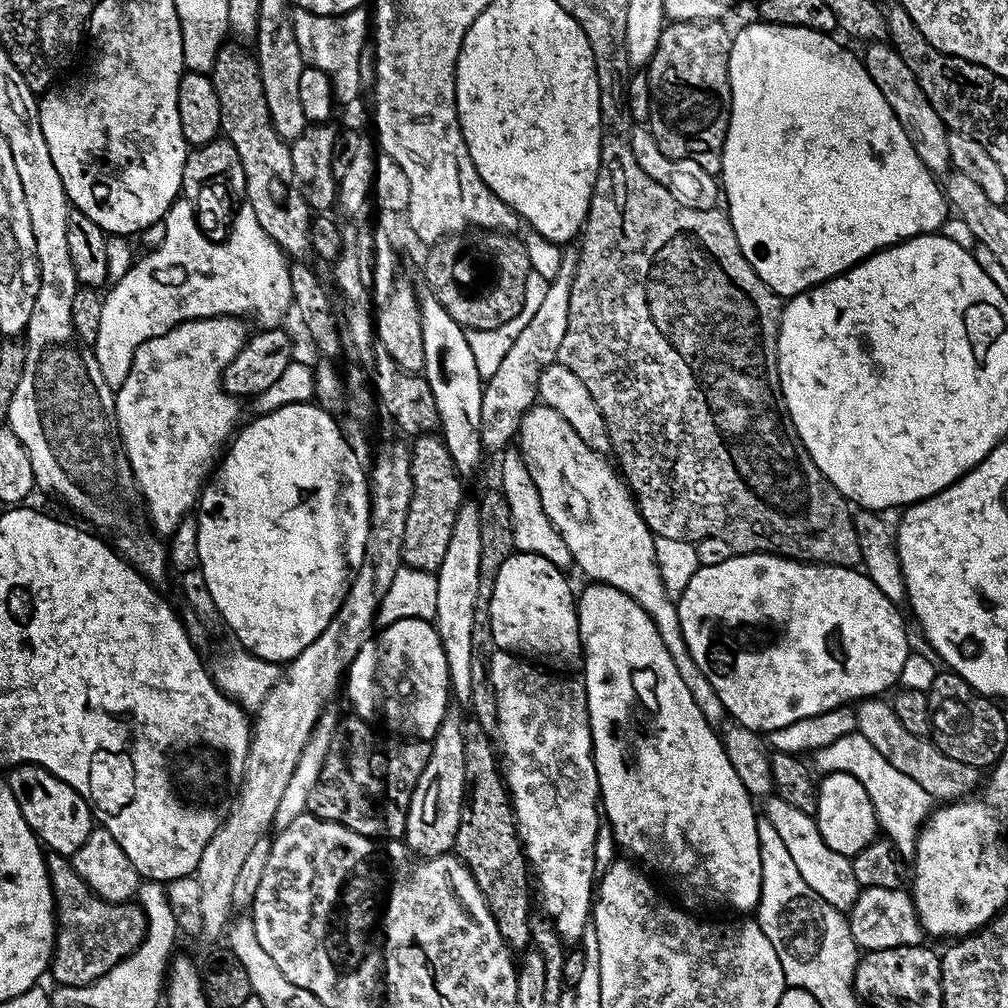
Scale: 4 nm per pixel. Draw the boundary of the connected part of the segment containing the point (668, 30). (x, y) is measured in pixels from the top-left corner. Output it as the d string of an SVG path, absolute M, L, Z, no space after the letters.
M678 20L675 22L665 23L658 46L654 50L652 60L648 63L648 101L650 102L650 110L646 121L647 127L652 133L654 142L658 146L658 150L662 150L662 154L666 154L675 160L689 160L690 162L698 162L698 166L702 166L702 170L716 174L719 173L722 166L722 154L724 153L724 143L726 142L726 134L728 133L728 123L732 117L732 87L730 86L730 74L728 67L730 66L730 50L732 49L733 33L728 32L727 23L718 20Z

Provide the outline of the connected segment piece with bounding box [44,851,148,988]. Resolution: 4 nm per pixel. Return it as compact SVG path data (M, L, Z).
M49 851L44 861L56 903L56 945L52 948L50 976L60 986L86 986L138 950L148 929L146 914L136 902L106 902L82 882L69 857Z

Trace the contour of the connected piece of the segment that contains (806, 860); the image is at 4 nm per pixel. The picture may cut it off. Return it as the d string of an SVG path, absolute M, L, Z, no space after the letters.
M775 794L769 795L763 804L762 812L763 815L764 812L768 815L765 816L767 823L772 824L774 830L778 830L778 838L782 838L786 850L790 850L790 858L794 861L794 866L798 866L798 874L802 874L806 886L810 886L814 894L830 902L830 906L841 910L851 908L861 889L859 882L854 878L854 866L849 857L838 854L838 850L830 850L830 846L826 846L826 838L822 838L818 830L815 815L790 806L790 802Z

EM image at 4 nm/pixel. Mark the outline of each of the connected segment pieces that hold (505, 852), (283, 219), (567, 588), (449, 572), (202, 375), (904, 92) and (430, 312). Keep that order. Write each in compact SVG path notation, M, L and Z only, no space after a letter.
M469 719L464 725L464 749L464 809L460 811L454 852L455 855L460 855L460 860L466 867L472 868L472 876L488 903L488 912L493 920L491 923L495 931L499 932L501 941L513 950L524 950L529 947L532 939L530 921L534 916L528 909L530 865L524 858L524 845L516 830L516 815L512 813L512 802L501 772L498 748L489 729L476 720Z
M225 43L218 50L216 61L211 70L212 85L218 94L220 103L220 130L223 139L228 140L234 150L238 150L238 158L242 162L242 174L246 174L246 190L244 199L246 207L254 210L254 218L258 218L258 226L276 243L277 249L288 258L304 258L312 252L312 217L306 198L302 198L302 190L298 190L294 178L294 162L290 162L289 141L282 139L270 122L270 112L266 110L266 90L262 90L262 78L258 70L258 62L251 51L248 52L239 43Z
M513 551L512 556L506 558L506 562L502 562L498 570L498 578L494 582L494 594L490 598L492 643L497 649L513 654L527 654L529 657L545 656L546 659L557 660L560 664L568 664L571 660L581 659L578 600L574 592L572 596L572 588L564 576L567 575L557 564L533 552Z
M468 498L461 503L458 518L454 518L454 530L442 557L442 566L435 573L438 610L434 627L446 654L450 692L460 706L467 706L470 702L470 658L474 642L474 602L478 602L478 562L482 562L480 505L475 499Z
M211 316L210 318L202 318L201 320L183 320L181 324L176 324L170 330L166 330L166 334L158 334L154 338L142 342L142 346L138 346L138 350L132 359L130 374L126 374L126 382L122 382L122 386L115 389L116 421L118 422L120 437L124 443L124 449L128 455L128 461L136 479L136 487L139 495L142 497L142 504L144 500L145 506L148 507L148 512L146 511L147 519L150 521L151 527L161 537L171 537L172 533L178 530L178 526L183 520L197 507L201 491L209 479L218 457L225 451L230 437L237 431L238 423L236 424L236 419L240 416L240 408L236 404L239 403L237 397L232 396L224 389L224 371L226 370L226 366L230 366L230 362L234 362L238 350L242 350L244 341L250 335L250 328L247 328L244 324L247 323L243 319L234 316Z
M872 42L862 52L864 68L874 78L874 86L882 90L882 98L890 102L890 110L894 110L894 118L902 122L902 130L906 130L906 138L910 138L910 146L922 158L924 165L934 174L944 174L950 168L950 146L948 145L948 129L945 128L942 118L934 114L934 106L922 94L922 86L918 86L918 78L914 78L914 70L902 62L896 49L888 42Z
M421 287L418 295L422 314L422 347L426 354L422 375L434 394L434 402L440 415L439 435L450 450L456 473L462 478L468 478L475 474L480 458L486 454L480 438L485 381L478 374L478 362L474 362L466 329L454 322L450 314L446 314L446 306L442 306L438 298L434 298L428 287Z

